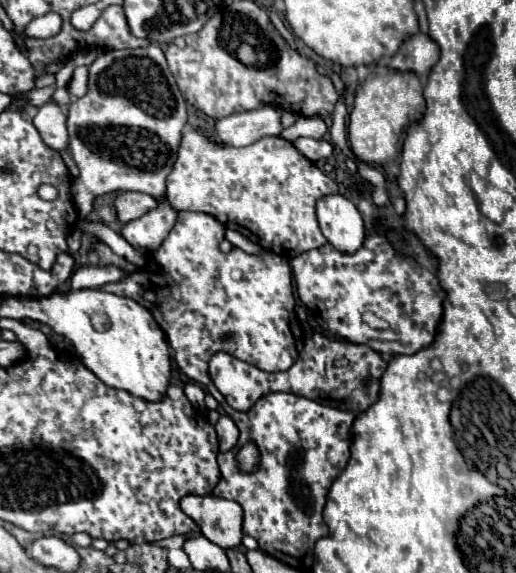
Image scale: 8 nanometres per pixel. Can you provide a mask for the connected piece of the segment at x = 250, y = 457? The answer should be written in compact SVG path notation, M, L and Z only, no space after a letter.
M244 445L244 447L240 449L240 453L238 453L236 459L240 461L240 469L252 471L252 469L256 469L256 457L258 457L256 447L254 447L254 445Z

